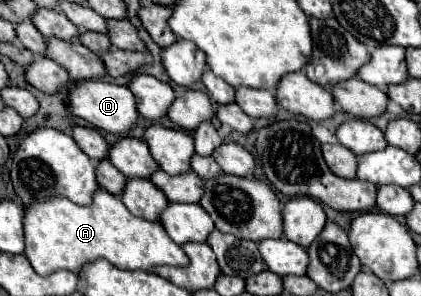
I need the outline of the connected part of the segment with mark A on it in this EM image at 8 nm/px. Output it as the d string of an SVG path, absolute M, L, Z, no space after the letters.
M101 189L95 191L95 201L87 207L71 203L63 199L63 195L55 195L55 199L49 199L49 203L31 203L31 207L25 207L25 223L23 223L23 233L25 233L25 257L29 259L31 267L39 275L51 275L57 269L67 269L79 273L81 267L87 261L95 261L99 257L107 259L119 269L145 269L151 271L157 265L187 265L189 259L183 253L183 249L163 231L159 223L147 221L143 217L135 217L127 211L123 201L109 191Z

